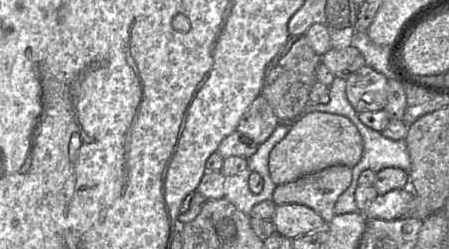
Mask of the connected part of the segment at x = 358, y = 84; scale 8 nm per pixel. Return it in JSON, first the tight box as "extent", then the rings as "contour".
{"extent":[346,65,388,112],"contour":[[[364,65],[346,79],[346,97],[359,112],[383,110],[387,104],[388,78]]]}

